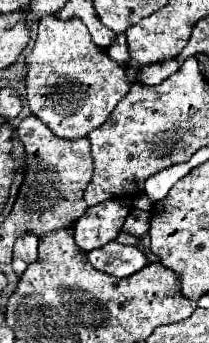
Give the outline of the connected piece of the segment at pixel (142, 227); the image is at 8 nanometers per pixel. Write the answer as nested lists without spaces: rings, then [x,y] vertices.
[[[131,210],[131,214],[127,216],[127,222],[123,226],[123,232],[127,232],[127,234],[141,240],[149,232],[149,218],[151,218],[151,214]]]

